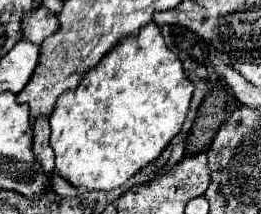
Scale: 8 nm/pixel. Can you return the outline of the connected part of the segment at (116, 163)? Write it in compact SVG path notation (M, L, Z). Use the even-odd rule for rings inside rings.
M150 21L148 25L142 27L142 33L140 33L140 35L124 39L124 41L122 41L120 45L116 45L110 53L106 53L104 59L102 59L94 69L90 69L90 71L84 75L84 79L82 79L82 83L78 85L78 89L66 91L66 93L58 99L58 103L56 103L56 107L54 107L52 115L50 115L50 127L52 127L50 145L52 145L54 153L56 153L56 173L58 173L60 177L64 177L66 181L70 181L74 187L78 187L78 189L88 189L88 191L110 191L110 189L116 189L116 187L124 185L124 183L126 183L134 173L138 173L142 167L154 163L154 161L164 153L164 149L168 147L168 143L180 133L180 129L182 129L182 125L184 125L184 121L186 121L186 113L188 113L188 105L190 105L192 93L194 93L194 83L184 75L184 69L182 69L180 59L166 47L164 37L162 37L158 25L156 25L154 21Z

